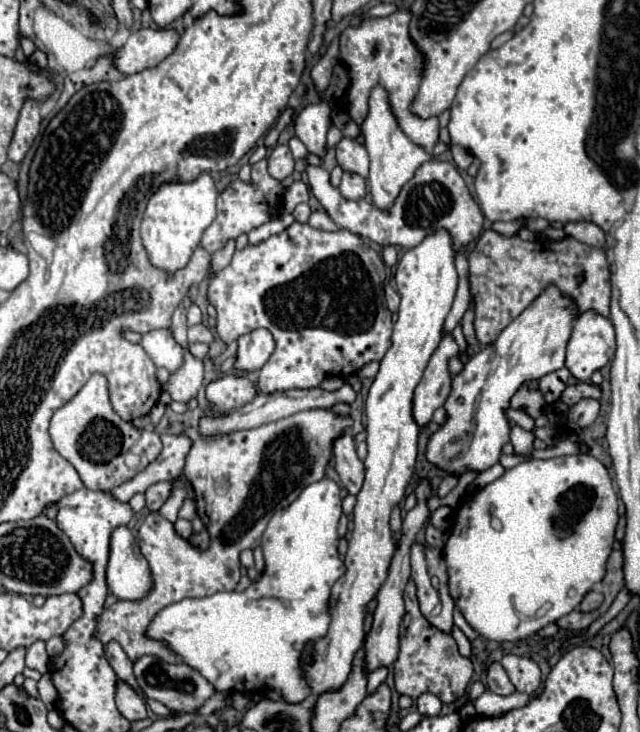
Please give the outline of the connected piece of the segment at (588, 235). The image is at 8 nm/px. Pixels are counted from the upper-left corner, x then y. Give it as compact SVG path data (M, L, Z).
M577 221L577 223L569 223L565 225L565 233L589 247L599 247L605 249L605 233L589 221Z

